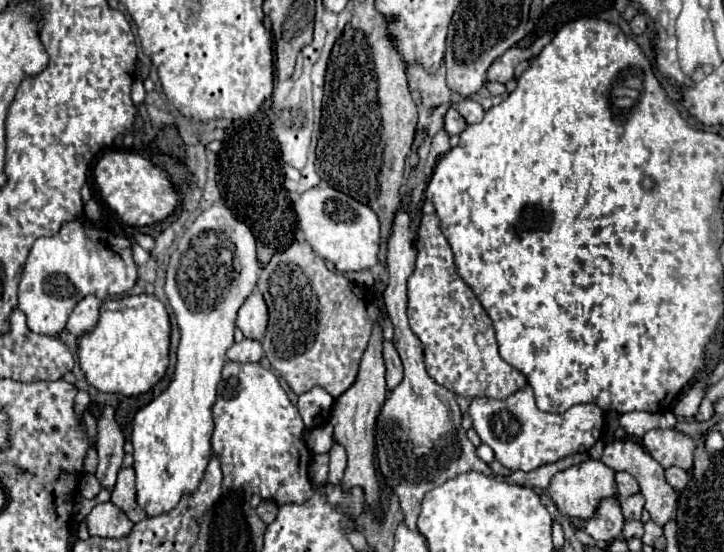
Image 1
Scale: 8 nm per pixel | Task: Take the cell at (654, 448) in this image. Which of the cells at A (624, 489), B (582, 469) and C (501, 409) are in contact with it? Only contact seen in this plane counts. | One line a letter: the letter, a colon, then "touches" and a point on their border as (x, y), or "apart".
A: apart
B: apart
C: apart

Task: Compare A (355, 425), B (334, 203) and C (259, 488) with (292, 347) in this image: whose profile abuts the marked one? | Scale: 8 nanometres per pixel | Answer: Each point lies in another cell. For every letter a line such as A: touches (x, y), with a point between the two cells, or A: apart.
A: touches (360, 362)
B: touches (326, 262)
C: touches (274, 372)

